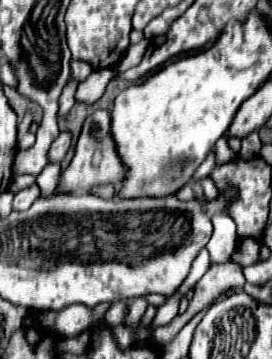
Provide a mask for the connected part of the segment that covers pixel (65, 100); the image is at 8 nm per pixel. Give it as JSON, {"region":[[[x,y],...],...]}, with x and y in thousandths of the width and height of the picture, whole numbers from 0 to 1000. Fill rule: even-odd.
{"region":[[[261,217],[246,223],[246,245],[232,245],[224,267],[217,267],[217,323],[239,323],[268,290],[276,290],[276,245],[283,245],[283,223]]]}

